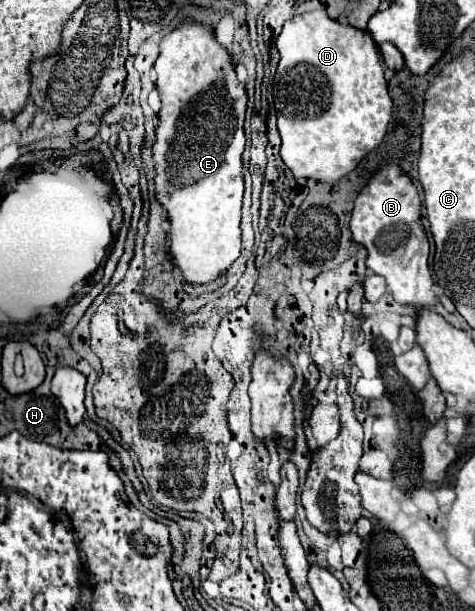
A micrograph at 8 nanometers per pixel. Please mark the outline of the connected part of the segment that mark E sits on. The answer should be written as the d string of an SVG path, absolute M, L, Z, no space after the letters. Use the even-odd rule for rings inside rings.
M184 22L160 42L160 56L154 64L162 110L158 114L156 140L152 146L156 170L156 200L166 208L170 220L170 262L186 284L202 286L222 276L240 256L240 208L244 194L242 152L244 152L244 112L246 90L240 86L230 54L216 42L214 34L196 22Z

